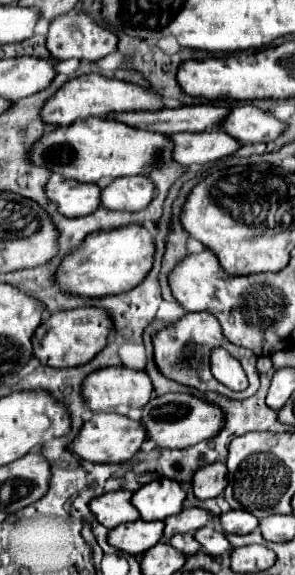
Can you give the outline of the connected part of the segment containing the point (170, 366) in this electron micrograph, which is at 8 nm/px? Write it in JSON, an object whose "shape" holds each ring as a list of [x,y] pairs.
{"shape":[[[188,312],[180,320],[168,324],[160,332],[156,332],[152,336],[152,344],[154,344],[154,362],[156,362],[158,372],[162,376],[166,376],[168,380],[184,384],[188,388],[196,388],[198,392],[218,392],[222,396],[228,396],[230,400],[240,400],[240,392],[232,392],[230,388],[222,386],[212,376],[212,372],[210,372],[210,352],[214,348],[226,348],[242,364],[242,368],[248,376],[248,382],[250,382],[248,388],[254,388],[252,394],[256,394],[256,390],[260,386],[260,378],[258,378],[258,372],[256,372],[256,356],[246,348],[238,348],[238,346],[230,344],[222,336],[222,328],[220,328],[218,320],[214,316],[210,316],[210,312]]]}

